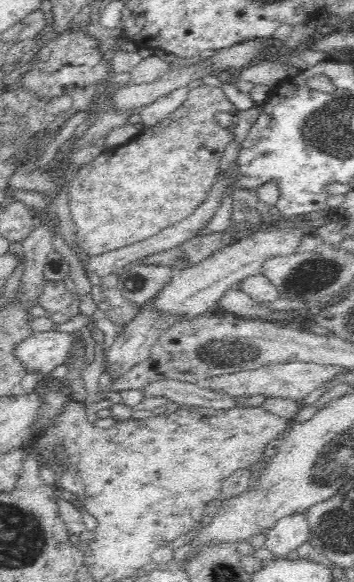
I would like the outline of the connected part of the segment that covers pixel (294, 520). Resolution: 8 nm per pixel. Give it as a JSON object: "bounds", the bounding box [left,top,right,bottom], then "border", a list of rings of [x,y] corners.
{"bounds":[264,513,310,557],"border":[[[292,513],[282,517],[266,534],[264,547],[275,557],[286,557],[290,551],[298,549],[309,541],[310,526],[305,513]]]}

